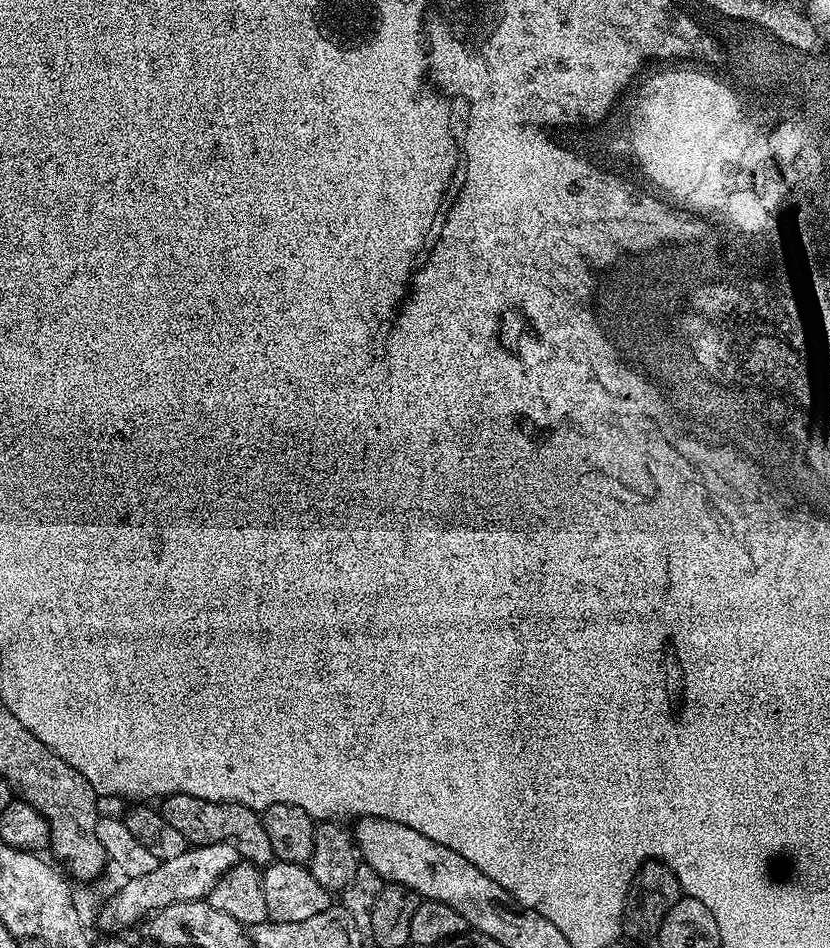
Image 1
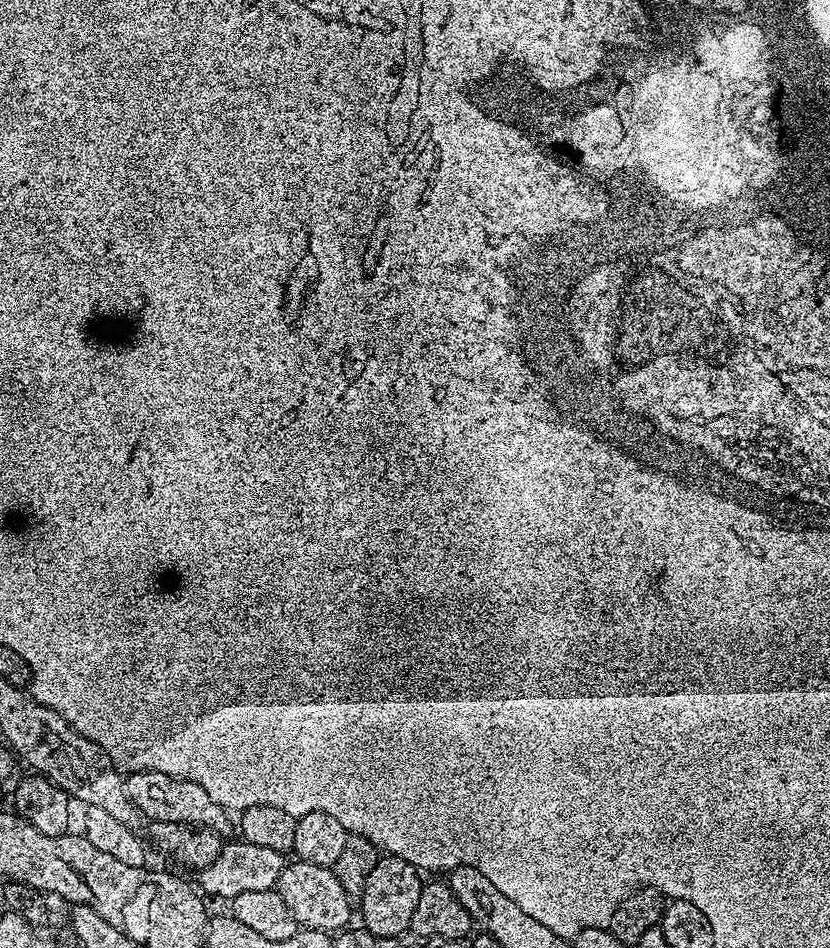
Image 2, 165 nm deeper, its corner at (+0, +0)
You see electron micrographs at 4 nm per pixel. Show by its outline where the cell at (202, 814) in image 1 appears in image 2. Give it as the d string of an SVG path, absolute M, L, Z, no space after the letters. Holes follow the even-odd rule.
M129 772L123 777L123 781L124 794L128 797L129 805L133 809L136 807L145 816L145 821L186 822L208 828L211 832L227 833L229 813L222 806L218 806L218 802L214 802L214 798L210 798L210 794L202 790L202 786L194 786L194 782L175 780L170 774L158 774L157 772Z

